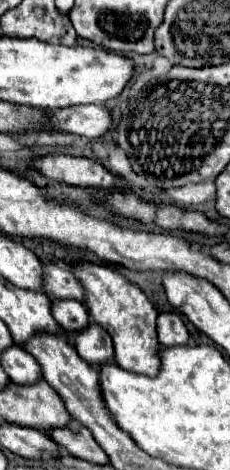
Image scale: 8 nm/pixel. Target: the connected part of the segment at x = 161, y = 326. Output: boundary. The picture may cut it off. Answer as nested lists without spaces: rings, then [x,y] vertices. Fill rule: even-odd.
[[[159,312],[157,338],[159,338],[159,344],[163,344],[163,346],[179,346],[179,344],[187,344],[189,332],[187,332],[183,320],[179,318],[179,314]]]

